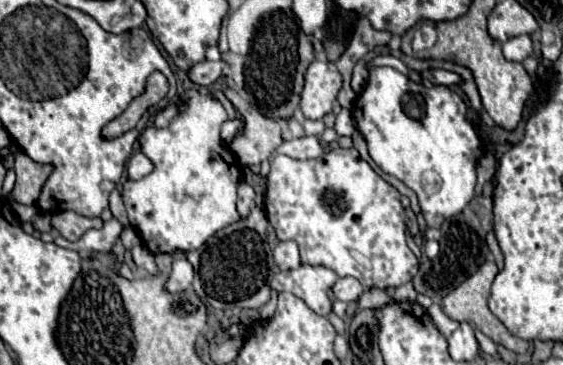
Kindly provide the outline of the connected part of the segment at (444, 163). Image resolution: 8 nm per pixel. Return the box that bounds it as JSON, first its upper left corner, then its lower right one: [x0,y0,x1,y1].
[351,66,481,228]

